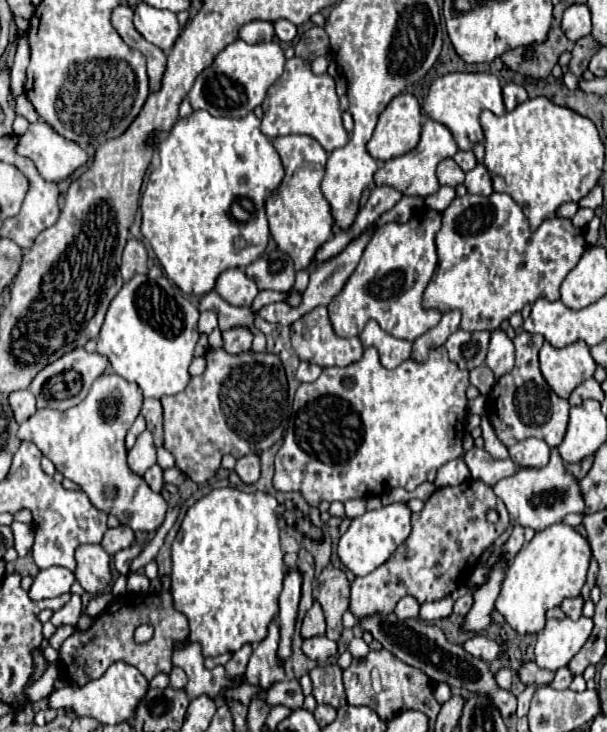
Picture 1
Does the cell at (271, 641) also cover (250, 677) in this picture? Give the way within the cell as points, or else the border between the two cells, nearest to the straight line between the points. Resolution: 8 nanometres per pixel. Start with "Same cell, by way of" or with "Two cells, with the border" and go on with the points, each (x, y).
Same cell, by way of (258, 665)

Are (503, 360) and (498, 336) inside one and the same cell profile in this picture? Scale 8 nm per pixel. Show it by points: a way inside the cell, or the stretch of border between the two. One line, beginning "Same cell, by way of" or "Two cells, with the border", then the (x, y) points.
Same cell, by way of (505, 361), (509, 356)

